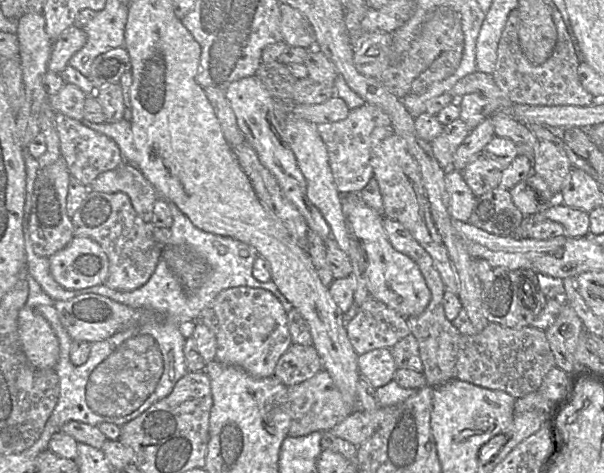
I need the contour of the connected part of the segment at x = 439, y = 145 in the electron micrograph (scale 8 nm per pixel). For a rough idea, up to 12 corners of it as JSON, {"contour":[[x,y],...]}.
{"contour":[[460,119],[443,125],[430,143],[442,168],[471,130]]}

